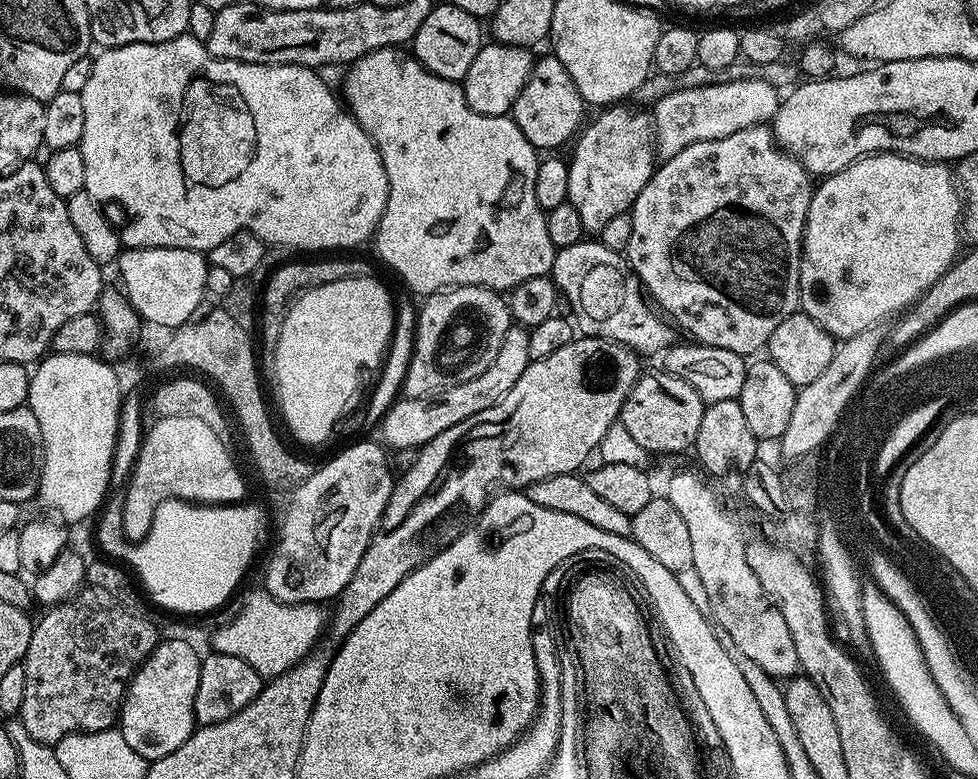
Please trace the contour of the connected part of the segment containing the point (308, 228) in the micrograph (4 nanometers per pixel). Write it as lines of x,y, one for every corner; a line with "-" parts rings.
187,34
175,36
172,40
167,40
161,44
127,44
121,48
105,48
92,61
92,70
90,79
86,82
86,90
82,90
80,97
82,98
82,106
86,113
86,127
82,129
82,138
79,142
80,153
86,162
86,182
84,183
84,191
101,202
112,201
120,204
127,212
127,223
124,224
120,232
120,242
125,249
129,248
193,248
196,252
207,253
214,246
218,246
218,242
222,242
222,238
230,238
230,234
238,234
239,232
252,232
258,238
262,238
265,245
281,244
284,248
309,248
310,251
316,252
312,254
320,254
323,248
352,248
355,244
360,244
363,240
371,241
373,239
376,227
380,224
380,219
384,216
386,210
386,202
388,201
388,179
386,178
386,170
382,166
382,158
378,154
376,144
366,134
366,130
362,130
360,123
355,120
352,113
338,99
334,93
328,89
328,84
323,80
321,73
315,68
307,68
306,66
298,66
297,64
243,64
237,60
227,60
226,58
218,58
209,54
205,41
196,40

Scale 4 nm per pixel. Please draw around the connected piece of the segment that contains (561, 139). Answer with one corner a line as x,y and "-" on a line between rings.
545,54
541,60
539,57
533,63
530,78
526,86
522,86
522,94
518,94
510,115
518,130
526,134
526,138
535,148
560,150
556,148
562,147
568,139
571,141
581,131
585,123
584,111
584,99
582,94
578,94
578,86
574,86
574,78
566,74
566,66
562,66
556,56

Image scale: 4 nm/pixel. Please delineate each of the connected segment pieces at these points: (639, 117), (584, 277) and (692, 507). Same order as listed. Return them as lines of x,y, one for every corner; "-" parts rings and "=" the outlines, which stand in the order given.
608,106
603,109
604,112
592,125
579,133
575,141
576,149
570,155
570,190
568,191
567,203
578,210
578,215
582,217
582,226
585,233
599,234
602,226
610,222
610,218
618,214
629,211
632,204
642,194
642,186
650,182
653,172
658,167
658,153
656,150
656,126
651,115
644,112
635,112
628,106
=
585,238
574,246
559,249
550,275
556,281
557,289
568,295
575,327
583,335
613,340
644,358
655,352
656,355
663,353
665,348
677,343
678,336
673,325
650,307
640,280
632,273
627,259
619,252
606,250
606,246
595,239
=
697,472
674,473
668,480
666,495
670,506
682,514
690,529
690,543
694,550
691,567
702,578
707,611
714,623
730,634
730,639
742,654
746,654
746,658
750,658
750,662
773,680
787,681
797,675
800,663
786,618
782,618
778,606
764,593
754,570
748,565
746,539
735,514
720,501
719,494
707,484
709,481

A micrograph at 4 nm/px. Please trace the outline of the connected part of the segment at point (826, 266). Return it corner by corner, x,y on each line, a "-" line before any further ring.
878,152
856,160
815,185
804,223
800,258
800,307
837,341
875,329
887,316
895,317
916,300
961,255
962,192
947,163
916,160
899,152

